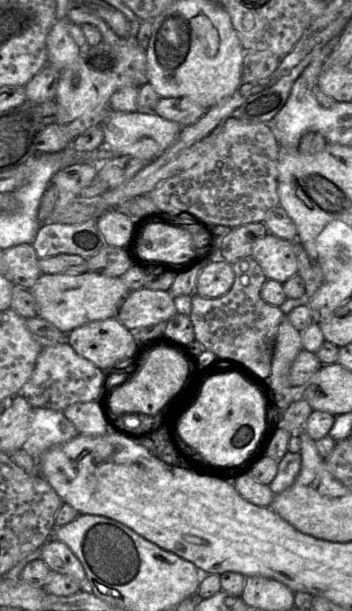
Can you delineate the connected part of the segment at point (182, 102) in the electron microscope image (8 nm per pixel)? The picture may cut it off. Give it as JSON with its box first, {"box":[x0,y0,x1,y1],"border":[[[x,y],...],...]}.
{"box":[153,97,206,126],"border":[[[190,97],[160,98],[153,110],[159,116],[187,126],[196,122],[206,109]]]}

